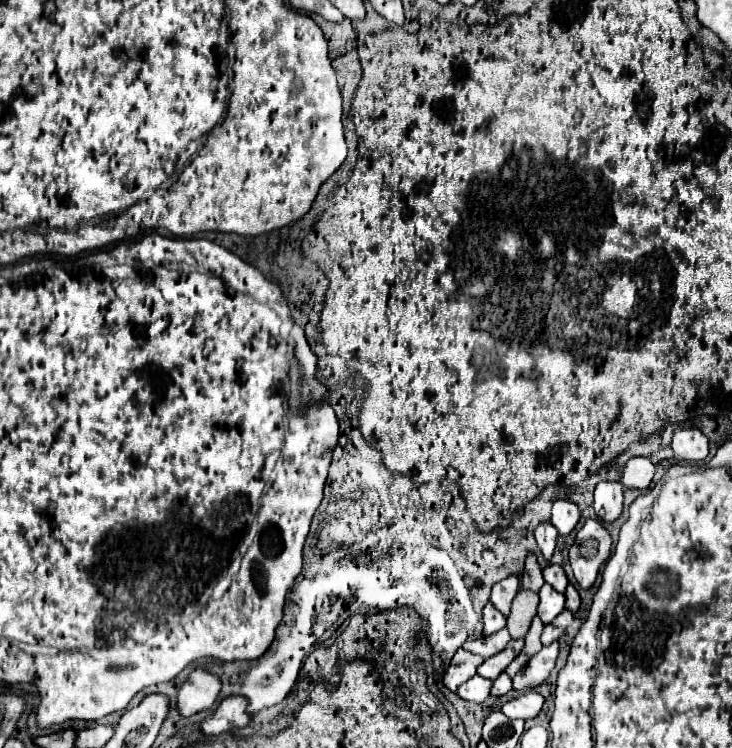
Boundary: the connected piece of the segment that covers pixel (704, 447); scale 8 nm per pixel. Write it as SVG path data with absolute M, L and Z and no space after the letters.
M695 427L681 429L681 431L675 431L673 441L671 441L671 449L675 451L677 459L695 463L695 461L703 461L709 455L709 441Z

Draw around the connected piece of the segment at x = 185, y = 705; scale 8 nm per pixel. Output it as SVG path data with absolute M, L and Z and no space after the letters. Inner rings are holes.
M195 669L189 679L181 685L177 695L177 707L181 715L189 717L197 711L211 709L217 703L217 697L221 693L221 679L205 669Z

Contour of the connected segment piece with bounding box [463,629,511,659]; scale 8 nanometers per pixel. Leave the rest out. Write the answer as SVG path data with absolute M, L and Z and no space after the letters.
M503 629L503 631L497 631L495 635L487 635L487 637L479 637L475 641L467 641L463 645L463 649L471 651L471 653L477 653L477 655L481 655L481 657L487 659L487 657L503 651L503 647L509 641L511 641L511 635L509 635L507 629Z

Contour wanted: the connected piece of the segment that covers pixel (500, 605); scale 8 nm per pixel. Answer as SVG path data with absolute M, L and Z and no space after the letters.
M509 575L507 579L499 581L493 585L491 591L491 603L495 605L497 611L501 611L505 617L509 617L511 613L511 603L519 591L519 575Z

